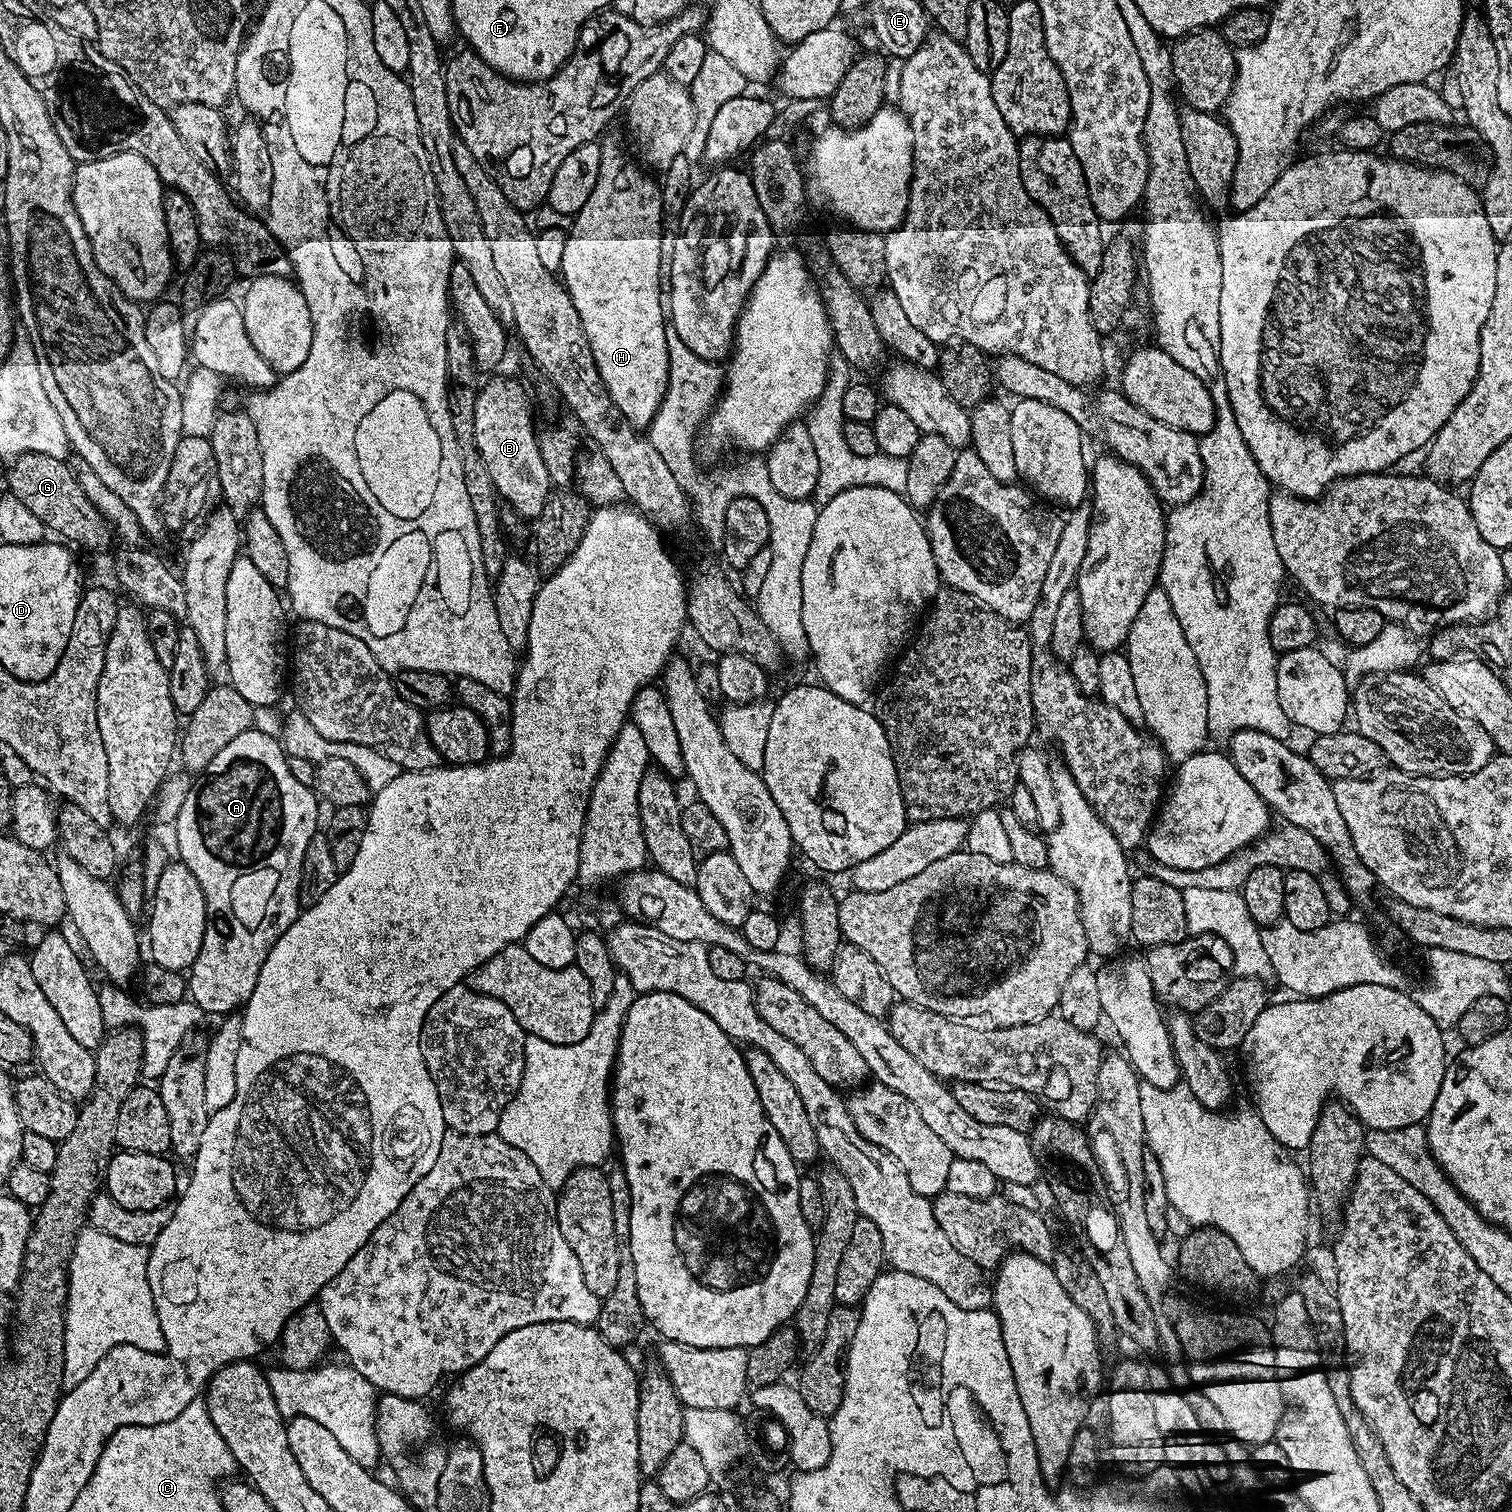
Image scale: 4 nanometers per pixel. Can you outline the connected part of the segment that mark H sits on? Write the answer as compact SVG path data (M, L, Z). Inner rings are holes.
M605 143L600 153L600 180L594 182L592 196L571 221L558 272L574 302L574 310L578 310L578 318L582 318L582 330L586 330L600 380L624 417L636 429L644 430L654 414L658 414L668 385L670 332L666 327L666 304L659 286L660 223L666 220L666 213L660 200L659 183L655 179L652 181L639 163L636 165L616 144Z

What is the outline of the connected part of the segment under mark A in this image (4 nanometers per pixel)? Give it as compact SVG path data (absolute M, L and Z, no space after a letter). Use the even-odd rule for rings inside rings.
M255 730L238 735L232 742L222 746L218 754L214 754L210 764L204 771L195 777L194 783L185 794L185 801L182 802L181 809L174 823L176 830L176 848L180 851L178 856L179 863L184 864L198 878L198 886L202 886L202 894L206 898L206 934L202 938L202 950L198 950L198 958L190 966L187 973L188 996L190 1000L198 1005L204 1014L210 1012L220 1012L219 1014L232 1014L237 1010L243 1009L247 1004L250 994L254 994L254 986L258 982L258 974L262 970L262 962L266 962L266 954L286 934L286 930L302 911L300 903L300 875L302 874L302 858L306 854L306 846L310 846L310 838L317 835L318 828L316 823L320 820L320 808L318 796L311 787L298 782L294 775L290 774L287 765L288 756L286 755L281 741L268 734L260 733Z

